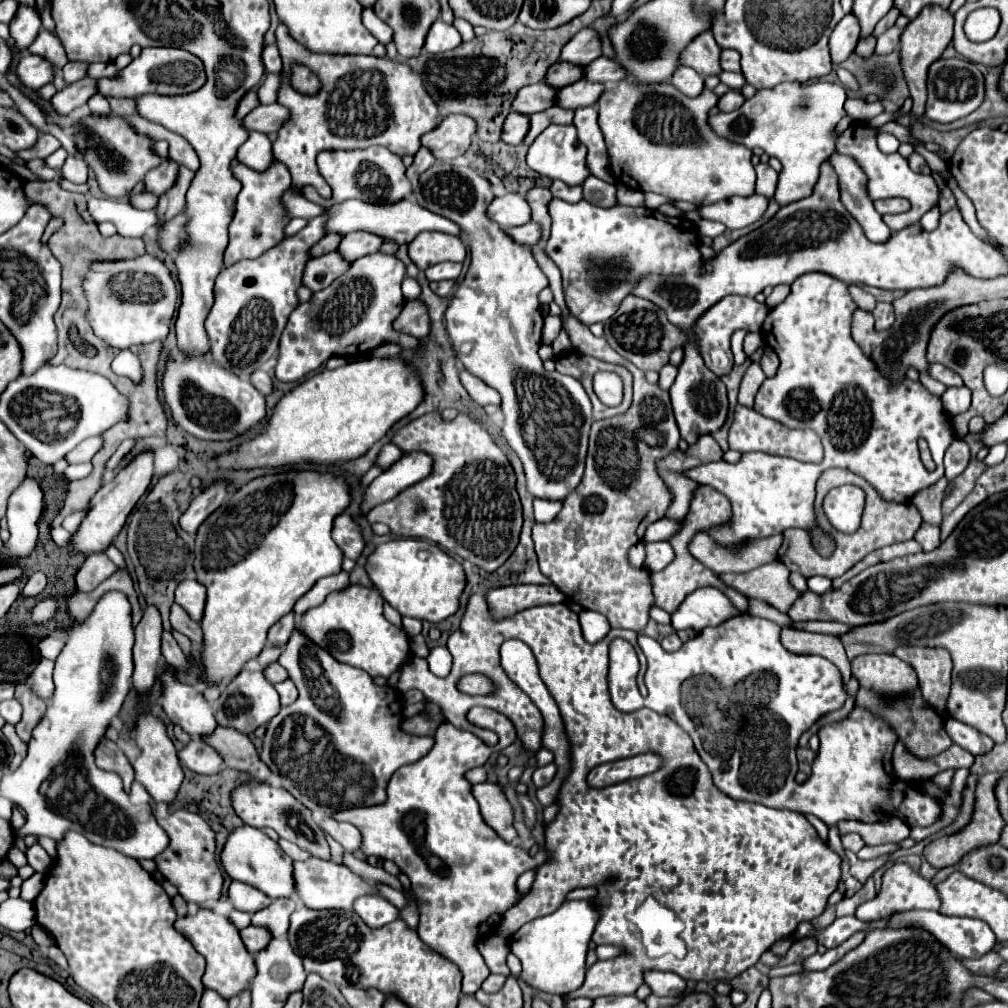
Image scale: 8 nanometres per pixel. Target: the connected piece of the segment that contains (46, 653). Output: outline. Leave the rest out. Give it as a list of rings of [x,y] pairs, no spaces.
[[[50,634],[44,640],[40,640],[40,644],[38,644],[40,656],[48,658],[48,660],[56,660],[56,656],[62,652],[62,648],[64,648],[64,640],[58,634]]]

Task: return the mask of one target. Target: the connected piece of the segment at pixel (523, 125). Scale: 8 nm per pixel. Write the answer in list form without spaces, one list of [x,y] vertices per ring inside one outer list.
[[[510,112],[502,126],[502,142],[504,144],[520,144],[524,140],[524,132],[528,132],[528,116],[520,116],[516,112]]]

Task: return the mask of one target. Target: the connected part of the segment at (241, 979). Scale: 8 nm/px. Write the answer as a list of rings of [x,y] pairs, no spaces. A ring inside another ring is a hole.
[[[200,908],[192,916],[186,914],[184,918],[178,918],[174,922],[174,928],[182,936],[186,936],[192,942],[192,946],[206,958],[206,972],[202,976],[202,982],[206,988],[216,990],[224,998],[232,998],[250,986],[250,980],[256,974],[254,958],[244,948],[242,938],[240,938],[240,930],[230,922],[228,916],[218,916],[208,908]]]

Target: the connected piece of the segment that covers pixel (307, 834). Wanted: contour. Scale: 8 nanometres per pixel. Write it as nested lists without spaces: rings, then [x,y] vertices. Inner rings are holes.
[[[256,784],[254,788],[240,786],[232,792],[232,804],[234,804],[236,814],[244,820],[244,824],[256,826],[256,828],[266,828],[266,826],[274,828],[280,834],[280,838],[294,842],[302,850],[310,852],[310,856],[330,860],[330,846],[326,842],[324,832],[312,820],[310,810],[304,804],[300,804],[290,792],[286,792],[282,788],[268,786],[268,784]]]

